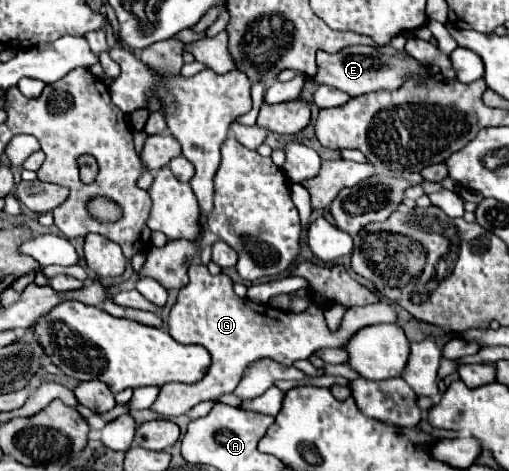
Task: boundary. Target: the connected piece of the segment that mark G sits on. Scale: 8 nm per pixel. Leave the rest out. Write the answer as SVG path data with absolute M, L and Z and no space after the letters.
M193 263L189 267L189 283L179 289L177 301L169 313L169 335L179 343L199 343L205 345L211 353L211 367L207 375L195 385L183 383L169 383L159 389L151 411L159 413L161 417L179 417L189 413L197 403L207 399L219 399L225 393L231 393L243 369L263 357L271 357L283 365L291 365L297 359L309 359L311 353L323 347L341 347L355 331L375 323L395 323L395 311L387 303L375 303L367 307L351 307L339 329L331 331L327 327L323 309L311 303L305 311L281 311L273 309L271 305L257 305L249 299L241 299L233 291L233 281L225 273L211 275L205 265Z

